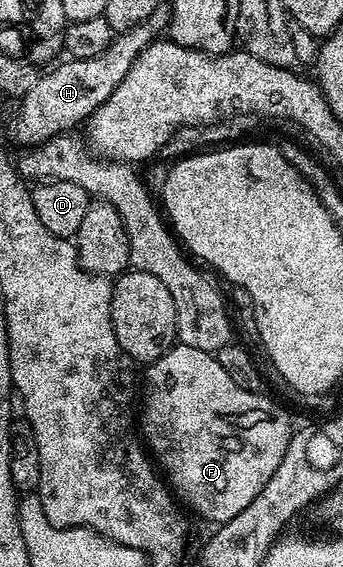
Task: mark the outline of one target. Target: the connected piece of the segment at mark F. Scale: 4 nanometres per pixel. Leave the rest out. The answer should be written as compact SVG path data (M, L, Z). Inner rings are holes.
M176 343L165 355L154 360L146 372L147 389L141 392L141 436L158 471L165 474L174 495L197 515L212 520L212 525L237 518L237 514L261 494L265 482L273 478L273 470L281 466L293 431L290 418L283 416L281 409L274 408L262 391L246 392L239 388L237 382L225 374L225 366L221 366L219 359L210 352L193 350L193 346Z

